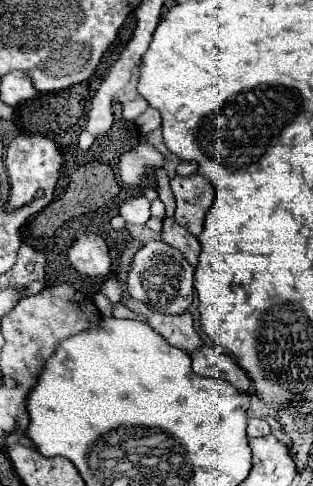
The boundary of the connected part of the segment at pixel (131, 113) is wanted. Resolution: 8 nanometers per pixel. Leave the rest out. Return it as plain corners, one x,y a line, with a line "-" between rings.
138,98
138,100
126,102
126,104
122,106
122,116
124,116
126,120
134,122
134,120
138,120
138,116
140,116
146,108
148,108
148,102
146,102
146,100
142,100
142,98

